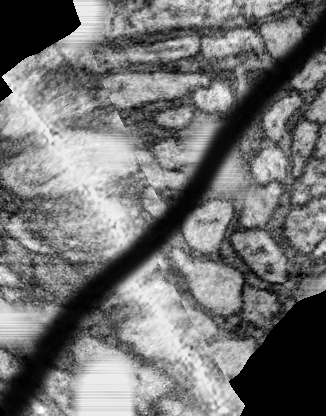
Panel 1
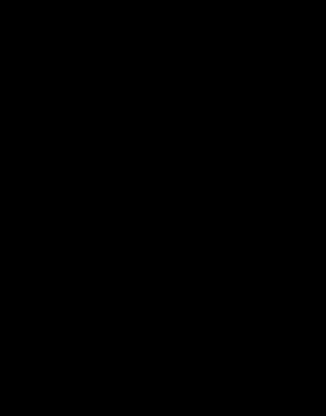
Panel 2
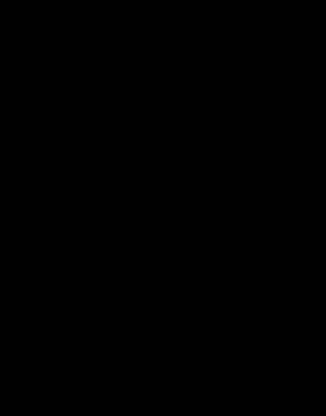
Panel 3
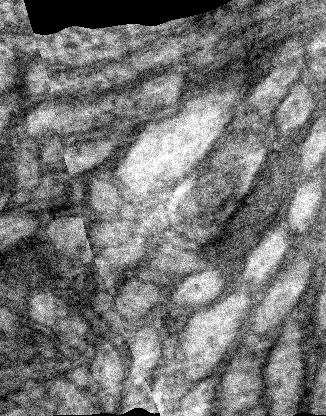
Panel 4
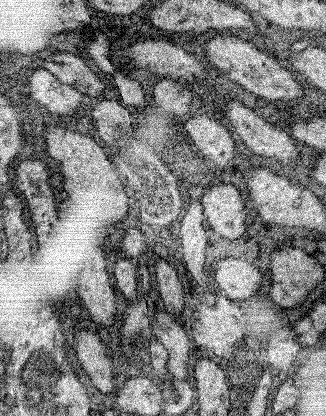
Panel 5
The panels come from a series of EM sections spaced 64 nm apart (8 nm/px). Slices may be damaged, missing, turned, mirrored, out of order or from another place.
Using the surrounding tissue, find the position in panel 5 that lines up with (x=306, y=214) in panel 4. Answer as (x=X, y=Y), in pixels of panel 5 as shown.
(x=173, y=93)

